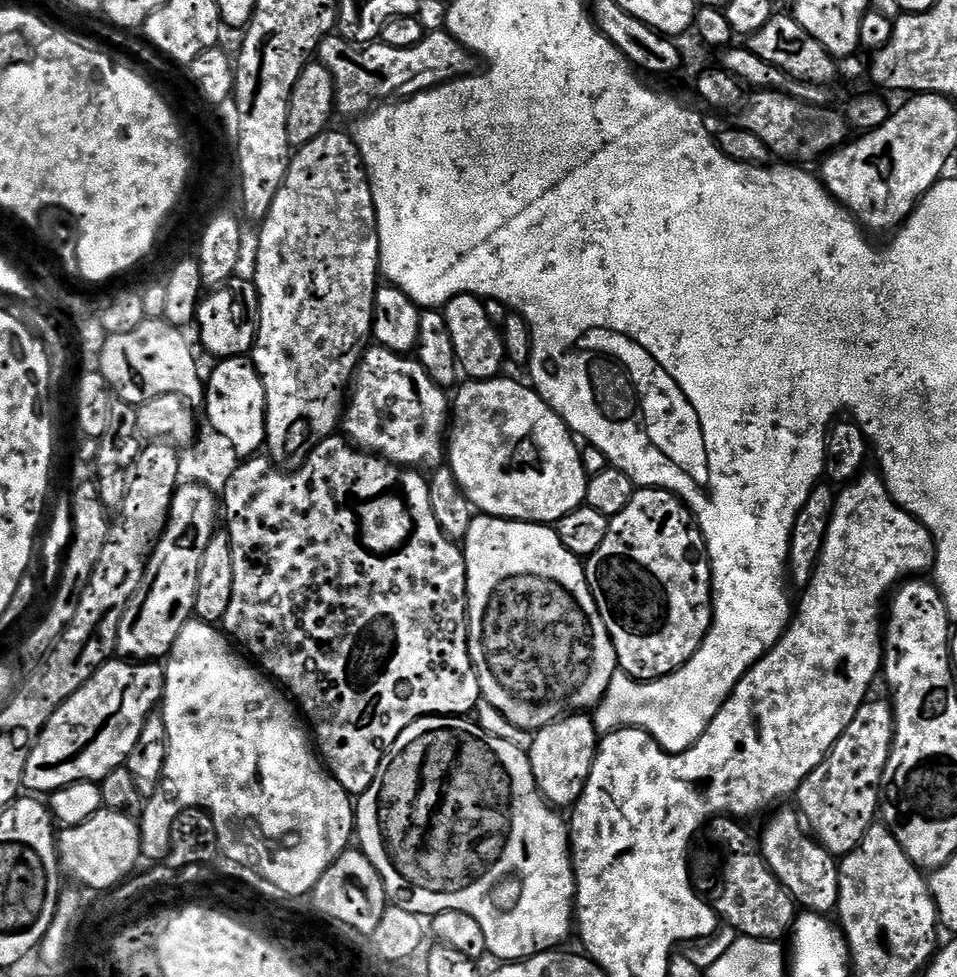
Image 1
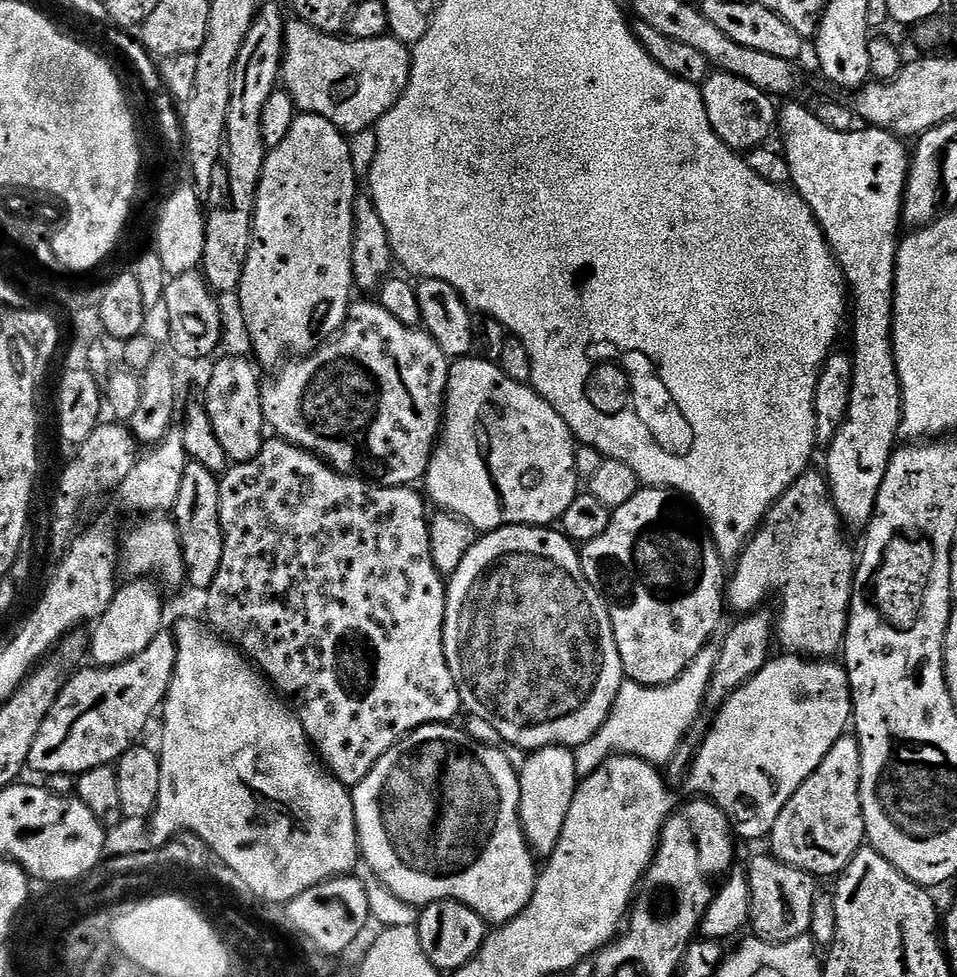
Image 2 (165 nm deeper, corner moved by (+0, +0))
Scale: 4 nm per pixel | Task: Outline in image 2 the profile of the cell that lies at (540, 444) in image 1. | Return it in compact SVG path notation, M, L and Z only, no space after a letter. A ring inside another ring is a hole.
M469 354L463 358L456 358L448 366L448 385L444 395L444 419L438 437L438 443L432 453L428 463L428 474L426 485L428 492L426 496L429 501L437 504L437 509L445 513L451 513L452 516L464 520L474 529L487 534L497 528L509 528L511 524L527 524L529 526L548 526L553 522L559 521L561 514L570 506L570 502L578 495L578 479L575 470L575 452L578 447L572 431L564 419L560 417L558 410L546 400L539 396L535 388L528 384L519 384L510 379L502 369L499 363L488 360L475 360L475 355Z

